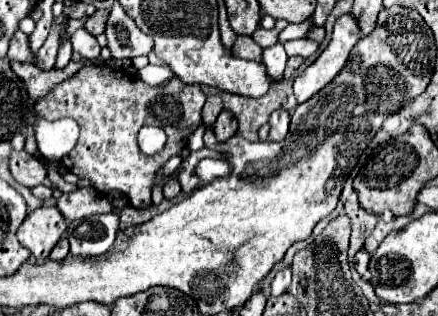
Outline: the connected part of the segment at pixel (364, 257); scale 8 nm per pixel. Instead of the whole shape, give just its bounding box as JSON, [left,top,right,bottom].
[354,250,370,276]

